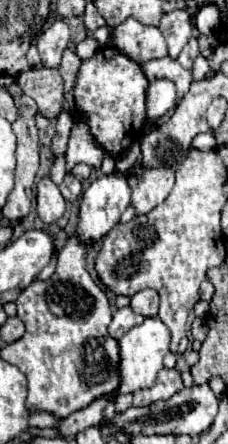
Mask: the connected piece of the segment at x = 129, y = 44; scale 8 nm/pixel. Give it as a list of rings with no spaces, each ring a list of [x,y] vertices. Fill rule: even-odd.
[[[128,17],[112,31],[112,41],[124,55],[132,57],[136,63],[146,63],[168,55],[164,37],[158,27],[142,25],[134,17]]]

